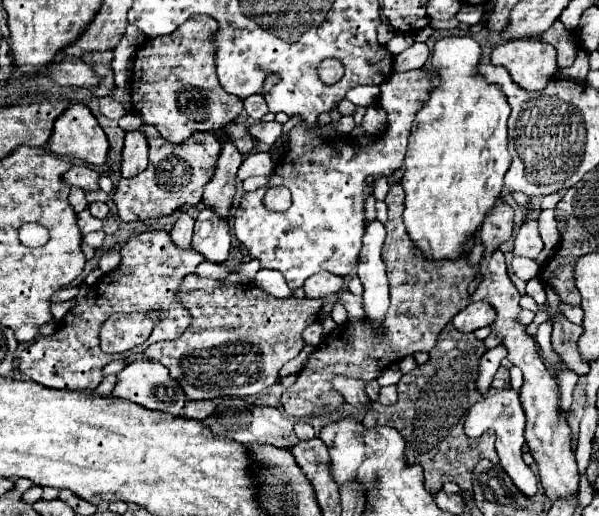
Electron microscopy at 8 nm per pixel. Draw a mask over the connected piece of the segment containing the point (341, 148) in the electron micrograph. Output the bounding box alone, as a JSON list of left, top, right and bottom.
[235,69,439,289]

